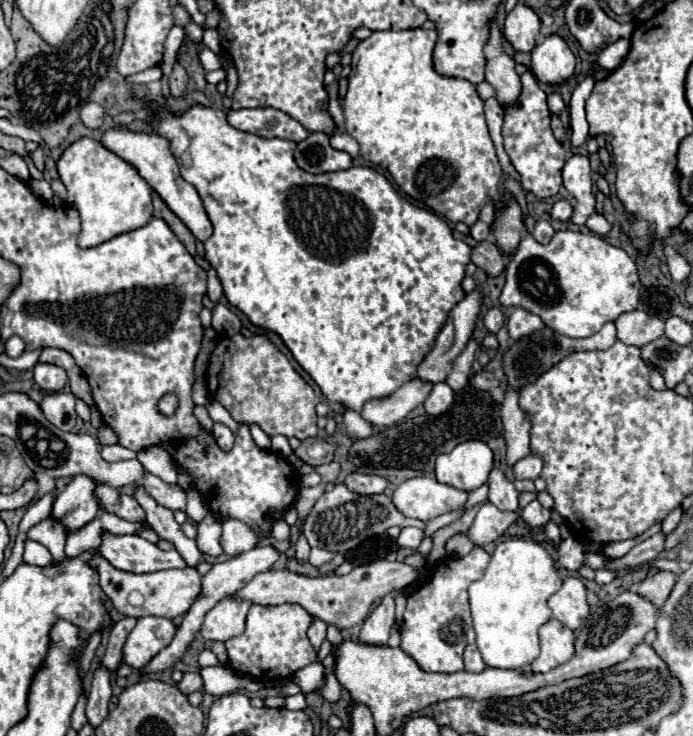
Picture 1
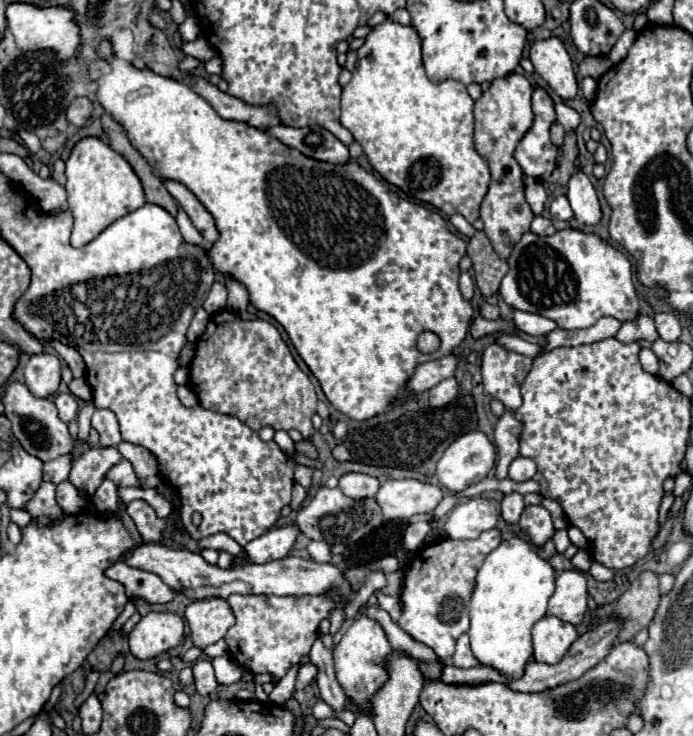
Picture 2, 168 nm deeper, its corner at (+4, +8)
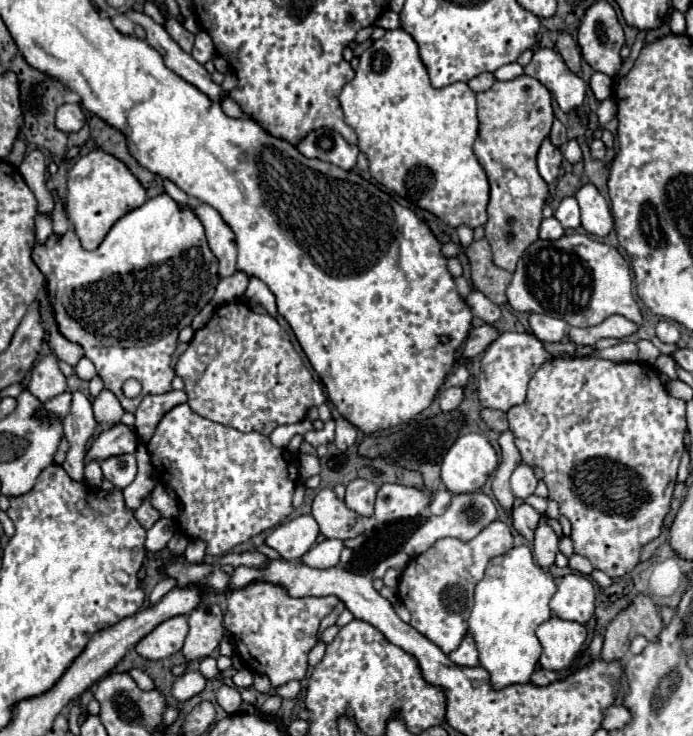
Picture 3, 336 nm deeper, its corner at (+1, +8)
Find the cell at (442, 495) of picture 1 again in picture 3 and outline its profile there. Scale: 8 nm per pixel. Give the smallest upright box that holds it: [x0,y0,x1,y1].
[374,484,430,522]

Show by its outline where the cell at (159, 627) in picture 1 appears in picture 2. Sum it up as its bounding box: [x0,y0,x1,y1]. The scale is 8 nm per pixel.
[129,612,183,660]

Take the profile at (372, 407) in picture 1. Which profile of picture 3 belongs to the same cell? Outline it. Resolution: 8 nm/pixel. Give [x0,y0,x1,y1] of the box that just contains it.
[464,324,500,358]

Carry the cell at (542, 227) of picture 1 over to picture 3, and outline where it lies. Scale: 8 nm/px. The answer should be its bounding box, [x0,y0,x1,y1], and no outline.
[540,216,564,240]

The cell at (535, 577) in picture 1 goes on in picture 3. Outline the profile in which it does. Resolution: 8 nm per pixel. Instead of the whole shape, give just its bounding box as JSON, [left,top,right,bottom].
[468,546,556,690]

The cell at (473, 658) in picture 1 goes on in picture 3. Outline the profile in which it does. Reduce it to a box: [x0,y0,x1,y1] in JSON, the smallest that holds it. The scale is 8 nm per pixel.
[448,634,478,666]

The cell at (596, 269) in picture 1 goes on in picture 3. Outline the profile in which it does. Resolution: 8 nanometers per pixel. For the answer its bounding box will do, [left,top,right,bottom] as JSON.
[506,234,642,326]

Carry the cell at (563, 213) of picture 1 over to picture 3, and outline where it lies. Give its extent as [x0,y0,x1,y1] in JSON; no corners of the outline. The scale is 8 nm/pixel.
[554,198,580,230]

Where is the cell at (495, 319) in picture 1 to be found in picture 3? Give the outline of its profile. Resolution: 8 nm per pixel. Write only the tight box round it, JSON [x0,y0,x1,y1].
[466,290,500,324]

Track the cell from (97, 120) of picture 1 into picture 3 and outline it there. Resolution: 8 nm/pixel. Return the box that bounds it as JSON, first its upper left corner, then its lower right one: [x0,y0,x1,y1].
[56,104,86,132]

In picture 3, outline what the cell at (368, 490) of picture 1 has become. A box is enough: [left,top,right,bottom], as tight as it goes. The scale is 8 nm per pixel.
[346,480,378,516]

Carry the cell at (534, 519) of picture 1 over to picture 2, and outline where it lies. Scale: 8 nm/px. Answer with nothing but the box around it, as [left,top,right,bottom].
[519,504,555,546]

